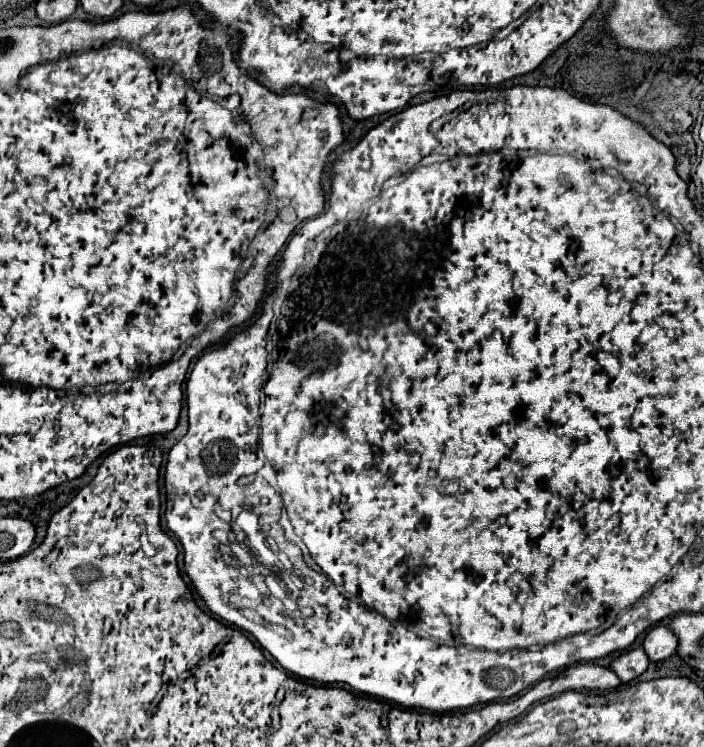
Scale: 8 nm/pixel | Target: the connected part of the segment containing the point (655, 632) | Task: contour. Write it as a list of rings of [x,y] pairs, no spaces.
[[[658,625],[658,627],[648,631],[642,645],[644,645],[650,661],[664,661],[664,659],[668,659],[670,655],[676,653],[678,639],[676,639],[674,631],[670,631],[664,625]]]

